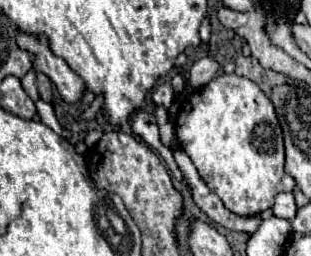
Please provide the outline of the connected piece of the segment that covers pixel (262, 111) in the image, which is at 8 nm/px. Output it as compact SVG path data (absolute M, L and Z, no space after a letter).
M225 73L225 75L219 75L219 77L211 79L207 85L199 87L197 91L193 91L189 97L185 97L185 99L181 101L181 109L179 109L179 115L177 115L177 119L175 119L175 137L177 137L179 147L191 157L191 161L193 161L195 169L199 171L201 179L205 181L205 185L207 185L213 193L217 193L217 195L221 197L221 201L225 203L225 207L227 207L229 211L233 211L233 213L237 213L237 215L257 215L257 213L263 213L263 211L267 211L267 209L273 207L273 199L275 199L275 195L277 195L279 191L291 191L291 189L295 187L293 179L287 177L287 173L285 173L285 169L283 169L283 163L285 163L283 133L281 133L281 127L279 127L279 121L277 121L275 107L273 107L271 99L269 99L255 83L251 83L249 79L243 79L243 77L235 75L235 73Z

